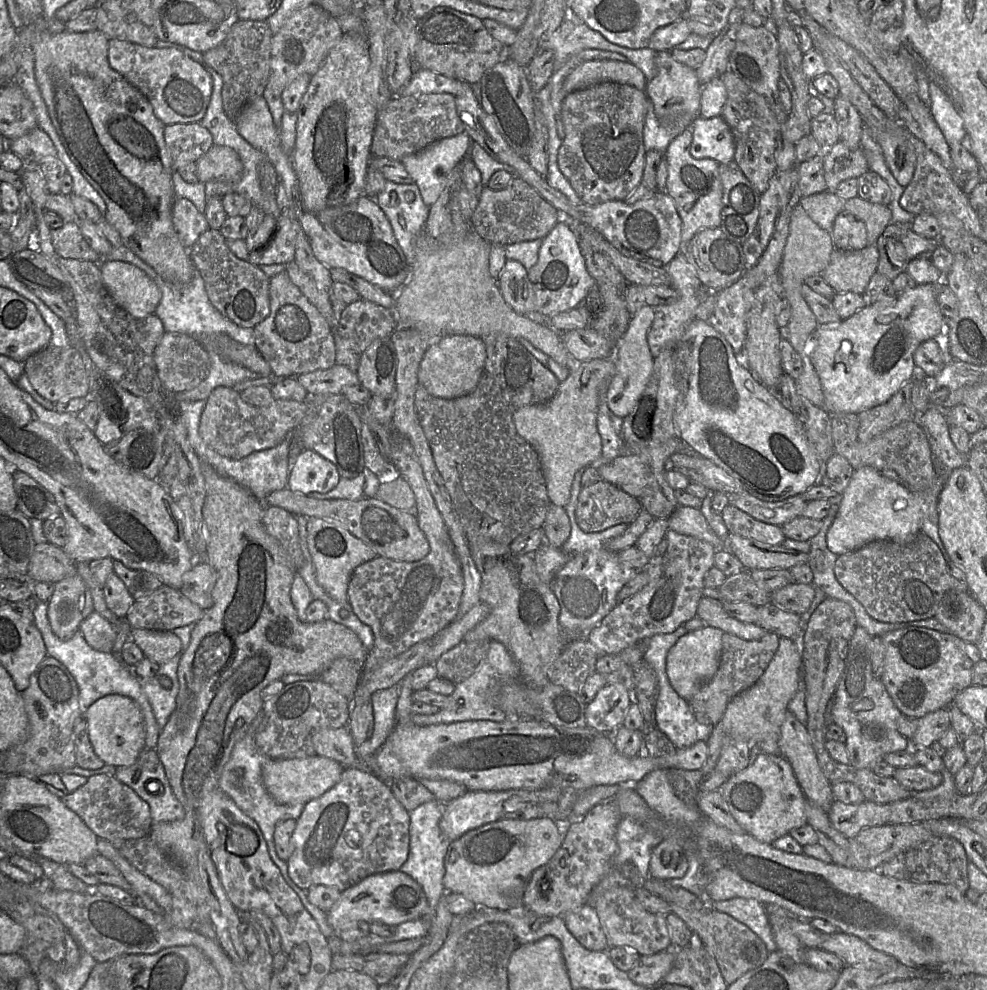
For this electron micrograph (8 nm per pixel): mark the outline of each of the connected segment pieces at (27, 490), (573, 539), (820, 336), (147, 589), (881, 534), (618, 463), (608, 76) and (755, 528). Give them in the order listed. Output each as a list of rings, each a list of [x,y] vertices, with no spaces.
[[[14,471],[12,478],[17,496],[16,509],[28,519],[45,521],[48,518],[60,515],[60,508],[53,494],[32,477],[24,472]]]
[[[583,467],[576,472],[569,502],[564,507],[570,523],[570,533],[561,549],[569,556],[569,559],[556,573],[551,583],[552,591],[560,607],[558,622],[569,640],[584,639],[618,604],[618,592],[640,571],[623,565],[619,561],[618,553],[605,548],[607,541],[621,535],[628,528],[627,523],[594,533],[586,533],[578,526],[575,510],[578,495],[582,489],[581,477],[585,468]]]
[[[935,283],[928,284],[917,284],[912,289],[906,290],[901,293],[893,304],[883,304],[882,302],[876,301],[869,303],[860,311],[847,319],[843,319],[839,324],[836,325],[819,325],[817,329],[810,335],[806,342],[806,352],[811,356],[813,366],[820,378],[822,390],[824,393],[824,406],[823,408],[830,414],[835,413],[855,413],[858,414],[869,408],[878,406],[887,402],[899,389],[900,387],[908,382],[914,373],[916,367],[914,361],[914,352],[918,346],[929,339],[941,339],[945,330],[945,317],[940,311],[939,305],[935,297]]]
[[[113,560],[113,573],[123,581],[135,600],[149,596],[163,585],[163,582],[154,574],[144,570],[129,569],[118,560]]]
[[[860,467],[841,494],[839,511],[827,533],[827,546],[840,556],[875,540],[908,543],[922,531],[922,518],[921,507],[910,490],[873,467]]]
[[[622,453],[598,470],[601,479],[638,499],[649,482],[650,469],[636,453]]]
[[[591,60],[579,64],[566,77],[563,90],[566,95],[603,82],[626,84],[645,91],[644,73],[629,61]]]
[[[731,503],[721,515],[732,534],[771,545],[781,545],[786,539],[781,526],[759,521]]]

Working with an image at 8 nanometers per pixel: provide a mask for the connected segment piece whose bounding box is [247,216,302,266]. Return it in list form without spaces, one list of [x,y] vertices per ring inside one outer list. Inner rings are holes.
[[[279,216],[264,243],[250,252],[247,261],[256,266],[264,264],[284,264],[295,261],[295,241],[302,232],[300,222],[287,216]]]

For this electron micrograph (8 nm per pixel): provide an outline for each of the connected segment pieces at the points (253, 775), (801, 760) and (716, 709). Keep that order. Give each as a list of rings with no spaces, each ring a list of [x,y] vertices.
[[[262,710],[257,714],[255,719],[252,721],[245,736],[235,744],[232,750],[230,759],[225,764],[222,770],[222,773],[219,777],[218,787],[235,802],[237,807],[243,813],[245,813],[247,816],[252,818],[257,823],[267,843],[268,853],[273,863],[279,868],[287,884],[298,895],[304,908],[309,912],[309,914],[317,922],[319,929],[321,930],[324,937],[328,938],[334,933],[334,929],[329,925],[327,921],[326,912],[322,911],[321,909],[319,909],[317,906],[315,906],[308,900],[307,890],[301,889],[294,883],[294,881],[288,875],[287,862],[282,860],[276,852],[275,843],[274,843],[274,831],[275,831],[276,824],[279,821],[286,820],[286,819],[297,820],[300,817],[305,804],[280,803],[276,801],[270,795],[270,793],[267,791],[264,785],[262,767],[267,761],[274,760],[274,759],[270,759],[268,756],[262,754],[257,749],[257,746],[256,746],[256,742],[255,742],[256,733],[260,724],[263,721],[263,718],[264,718],[264,712]]]
[[[789,710],[780,728],[779,753],[792,766],[806,799],[829,811],[833,801],[830,782],[823,774],[806,726]]]
[[[769,631],[757,640],[744,640],[734,634],[724,632],[717,672],[687,701],[699,723],[714,726],[722,719],[730,700],[754,685],[762,676],[778,649],[780,639],[776,633]]]

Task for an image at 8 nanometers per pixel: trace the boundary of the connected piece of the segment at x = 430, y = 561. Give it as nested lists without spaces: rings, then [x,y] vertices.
[[[391,425],[388,426],[388,437],[390,442],[390,461],[398,473],[408,482],[415,495],[416,508],[414,513],[420,529],[424,532],[429,542],[429,552],[423,559],[415,562],[396,561],[377,556],[360,564],[352,572],[347,589],[348,602],[351,604],[357,617],[372,629],[374,636],[373,647],[368,650],[364,663],[363,677],[372,673],[386,661],[407,651],[416,643],[434,637],[453,622],[458,616],[464,589],[463,573],[454,544],[429,490],[414,448],[410,441]]]

